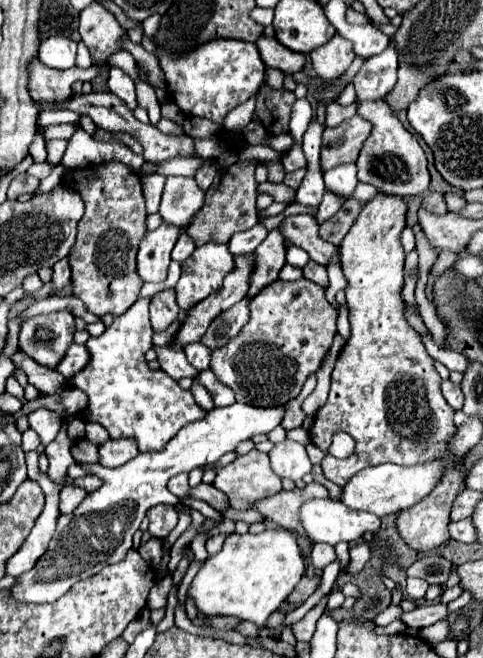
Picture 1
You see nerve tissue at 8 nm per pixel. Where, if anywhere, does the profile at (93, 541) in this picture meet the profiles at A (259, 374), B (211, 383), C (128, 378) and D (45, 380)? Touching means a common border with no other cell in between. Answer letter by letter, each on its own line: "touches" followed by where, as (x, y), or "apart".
A: touches (258, 406)
B: touches (224, 406)
C: touches (174, 435)
D: apart

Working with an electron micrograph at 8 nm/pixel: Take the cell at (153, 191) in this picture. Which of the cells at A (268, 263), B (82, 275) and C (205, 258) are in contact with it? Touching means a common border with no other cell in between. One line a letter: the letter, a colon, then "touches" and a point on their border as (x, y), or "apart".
A: apart
B: touches (143, 196)
C: apart

